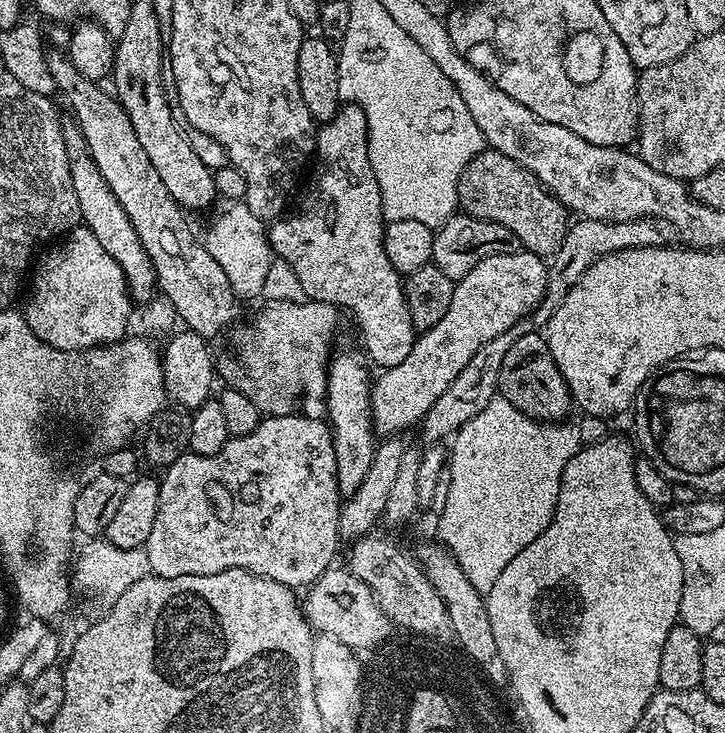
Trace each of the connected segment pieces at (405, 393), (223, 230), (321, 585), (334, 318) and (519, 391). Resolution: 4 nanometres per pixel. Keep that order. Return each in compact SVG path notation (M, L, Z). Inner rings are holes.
M521 250L514 254L498 254L494 258L486 258L470 270L463 278L455 281L456 289L454 298L450 298L450 306L446 314L442 314L440 321L430 330L419 333L412 344L412 348L392 368L385 368L375 377L372 385L372 426L381 437L392 438L403 428L408 428L411 424L419 425L423 421L424 415L420 413L420 408L429 411L434 402L462 374L466 362L478 354L478 350L490 338L498 338L498 334L506 334L519 320L527 320L533 310L540 304L540 299L544 296L546 282L548 281L548 270L545 261L533 252Z
M236 202L228 207L213 222L207 238L204 238L204 245L218 266L222 267L227 281L239 299L254 297L257 299L261 295L264 278L274 253L267 238L265 223L251 214L249 207L242 202Z
M347 567L326 569L313 584L308 585L302 596L302 607L308 623L317 633L334 634L334 638L349 650L371 650L387 639L383 634L386 614L382 606L374 598L370 586Z
M310 299L301 304L282 301L263 306L245 334L237 338L236 356L225 362L224 376L264 416L291 416L303 392L312 400L327 393L328 365L334 355L332 339L341 313L335 304Z
M537 331L523 335L511 344L509 353L502 358L497 391L512 406L517 406L524 416L543 423L563 421L569 410L572 410L574 402L569 387L550 354L547 339Z

